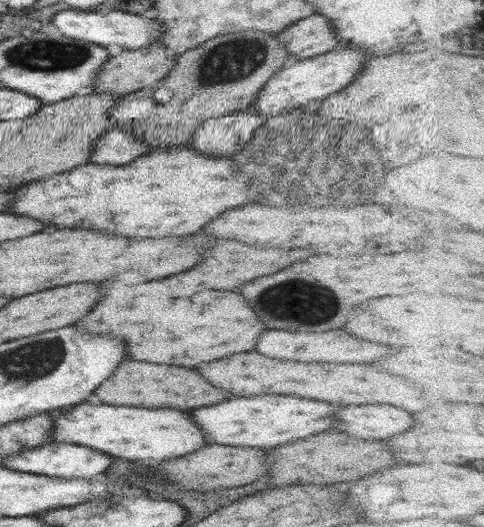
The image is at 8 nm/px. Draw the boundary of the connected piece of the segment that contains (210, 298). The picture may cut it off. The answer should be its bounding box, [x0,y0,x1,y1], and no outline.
[76,279,268,367]

